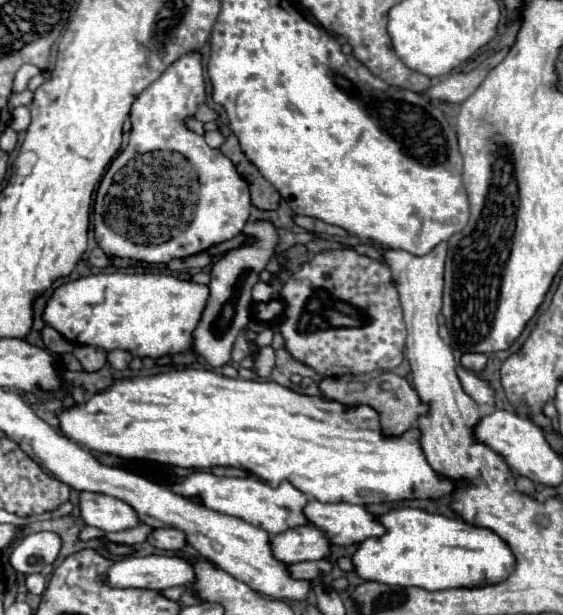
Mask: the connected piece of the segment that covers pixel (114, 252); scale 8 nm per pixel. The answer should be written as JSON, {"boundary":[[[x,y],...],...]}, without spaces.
{"boundary":[[[189,51],[181,59],[177,59],[173,65],[167,67],[167,71],[151,83],[139,97],[136,97],[129,121],[131,121],[131,133],[129,133],[129,145],[119,153],[119,157],[109,165],[109,167],[123,167],[133,155],[137,153],[149,153],[149,151],[179,151],[185,155],[193,169],[197,171],[199,179],[199,199],[195,207],[195,215],[191,225],[187,227],[185,233],[179,237],[173,237],[161,245],[137,245],[129,237],[115,233],[111,227],[105,225],[103,221],[103,199],[105,193],[113,181],[113,171],[105,173],[101,179],[101,185],[97,189],[97,199],[93,205],[93,223],[95,223],[95,239],[99,247],[111,255],[111,257],[129,257],[145,263],[169,263],[175,257],[189,257],[199,251],[205,251],[207,247],[233,239],[243,231],[243,225],[249,219],[249,209],[251,209],[251,199],[249,199],[249,185],[245,189],[245,181],[239,177],[237,169],[229,159],[219,149],[211,149],[205,141],[203,135],[193,133],[191,129],[185,127],[185,119],[193,117],[197,107],[205,103],[207,91],[205,91],[205,77],[203,77],[203,63],[201,63],[201,53],[199,51]]]}

